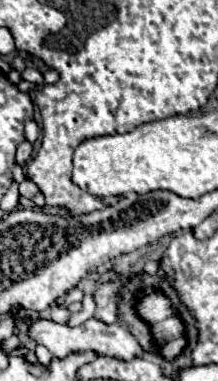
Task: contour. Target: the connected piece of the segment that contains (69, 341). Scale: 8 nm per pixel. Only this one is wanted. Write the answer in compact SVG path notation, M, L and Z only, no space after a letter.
M91 318L77 328L69 328L65 324L55 324L51 320L37 320L31 326L29 334L31 334L31 338L37 340L37 344L43 344L53 354L53 358L59 358L59 360L67 358L73 352L87 352L87 350L93 350L97 354L111 354L115 358L133 358L143 352L141 346L137 344L137 340L125 328L121 328L119 324L105 324L97 318Z

